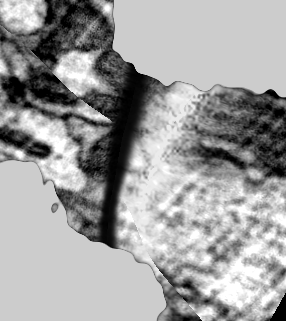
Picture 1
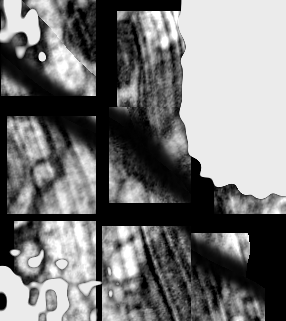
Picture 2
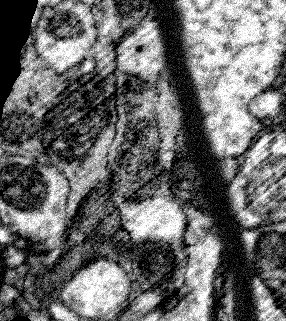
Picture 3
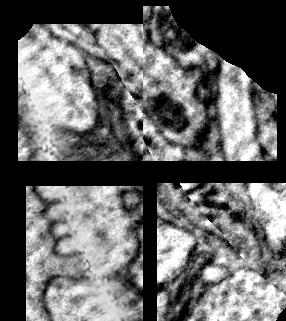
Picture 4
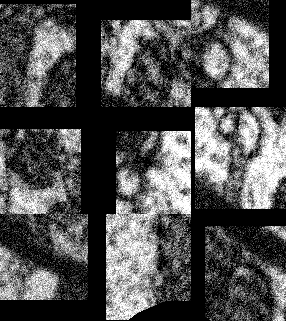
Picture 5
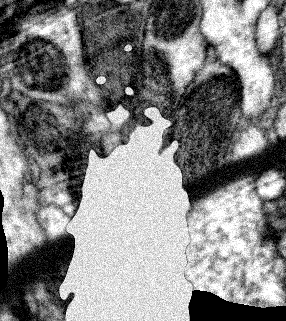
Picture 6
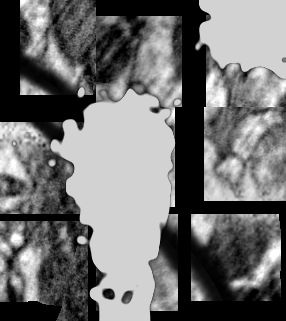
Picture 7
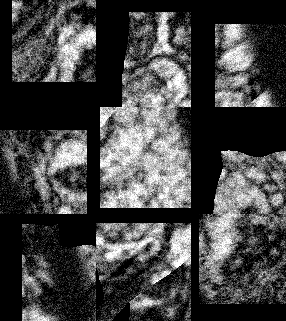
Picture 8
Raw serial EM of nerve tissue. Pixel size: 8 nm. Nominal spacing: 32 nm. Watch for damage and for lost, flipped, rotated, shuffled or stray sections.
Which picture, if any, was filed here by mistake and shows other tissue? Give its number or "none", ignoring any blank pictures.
4

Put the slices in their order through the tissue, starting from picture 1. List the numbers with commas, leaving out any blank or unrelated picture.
1, 3, 8, 7, 5, 2, 6

